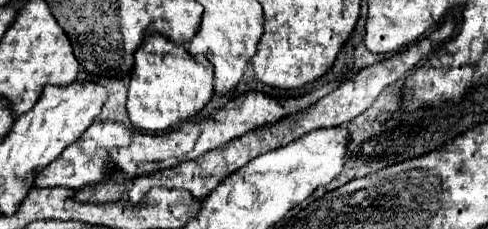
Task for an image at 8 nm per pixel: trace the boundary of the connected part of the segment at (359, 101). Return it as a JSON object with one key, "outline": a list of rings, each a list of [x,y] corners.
{"outline":[[[447,20],[443,22],[435,32],[431,32],[429,36],[421,38],[419,42],[411,44],[409,48],[377,62],[377,64],[371,64],[367,68],[363,68],[361,72],[357,72],[353,78],[345,80],[339,88],[335,88],[329,96],[323,96],[321,100],[317,100],[315,104],[311,104],[309,108],[305,108],[303,112],[297,112],[293,116],[287,116],[285,120],[279,120],[277,124],[269,126],[269,128],[257,128],[255,132],[247,132],[245,136],[239,136],[237,140],[231,140],[229,144],[217,148],[217,150],[209,150],[201,156],[197,156],[197,160],[187,160],[187,162],[181,162],[179,164],[179,172],[175,168],[165,168],[161,172],[155,172],[155,174],[149,174],[149,176],[137,176],[133,178],[133,186],[131,190],[127,192],[127,198],[129,202],[133,204],[139,204],[153,186],[165,186],[165,188],[175,188],[179,184],[179,188],[187,190],[193,194],[193,198],[197,200],[203,200],[225,176],[233,174],[237,168],[245,166],[249,160],[257,158],[259,154],[263,152],[269,152],[269,150],[275,150],[275,148],[281,148],[285,144],[289,144],[291,140],[297,140],[313,130],[319,130],[319,128],[335,128],[335,126],[341,126],[345,122],[351,122],[355,116],[359,116],[363,110],[367,110],[367,106],[389,86],[393,84],[395,80],[403,78],[409,70],[413,70],[417,66],[417,62],[425,56],[425,54],[431,54],[437,46],[441,46],[449,34],[453,32],[453,20]]]}

